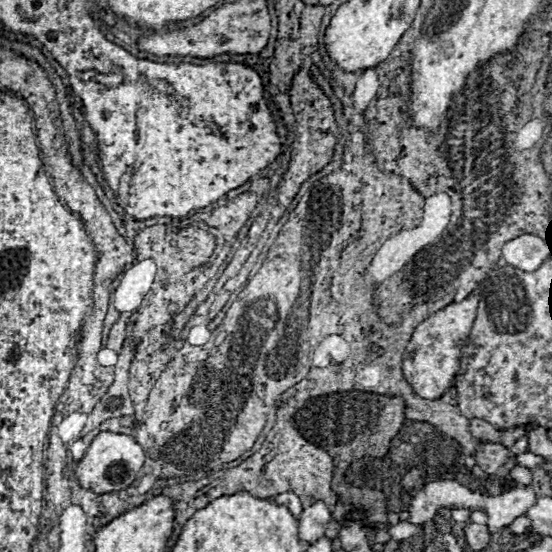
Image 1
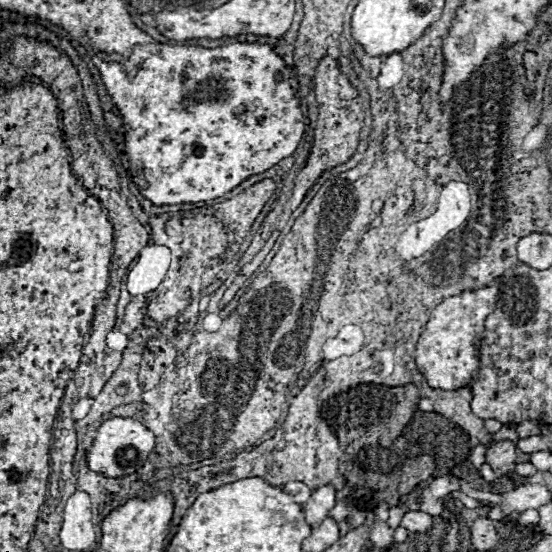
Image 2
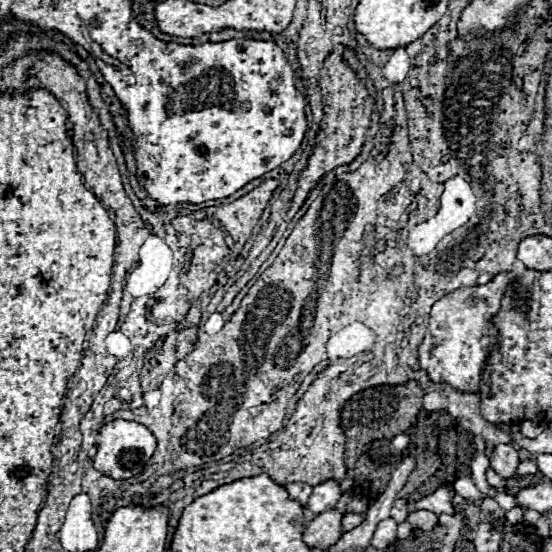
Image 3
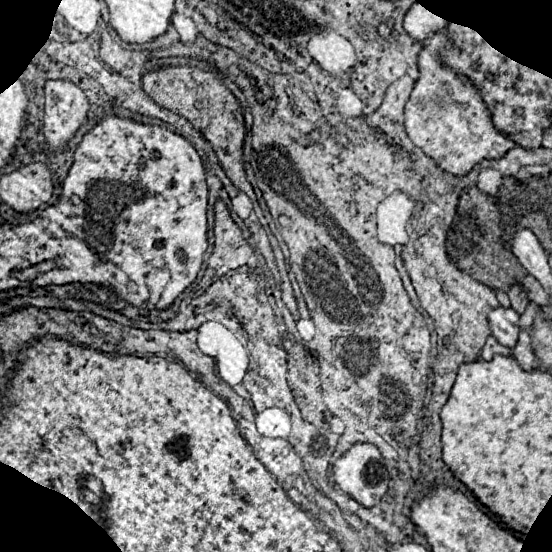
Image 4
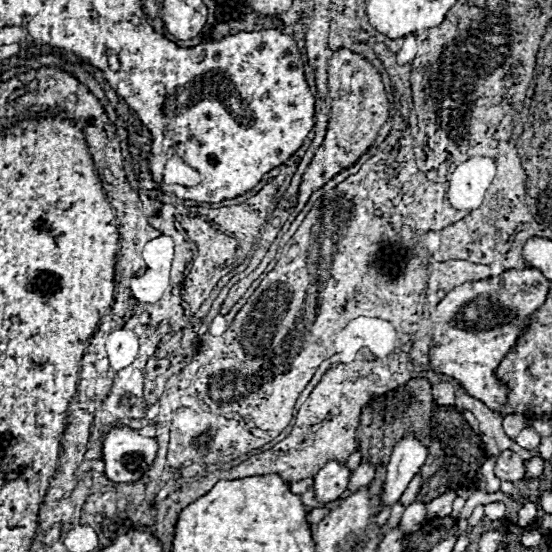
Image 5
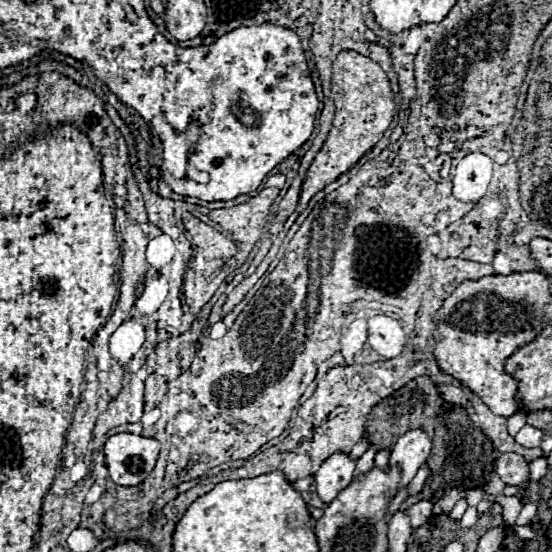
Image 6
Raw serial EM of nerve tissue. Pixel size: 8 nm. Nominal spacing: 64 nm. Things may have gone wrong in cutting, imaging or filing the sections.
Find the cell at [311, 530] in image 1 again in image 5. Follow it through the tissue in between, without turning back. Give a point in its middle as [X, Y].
[331, 482]

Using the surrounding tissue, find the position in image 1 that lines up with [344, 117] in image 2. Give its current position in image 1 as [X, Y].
[326, 127]

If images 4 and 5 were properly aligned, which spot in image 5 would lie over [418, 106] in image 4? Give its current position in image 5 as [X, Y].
[464, 297]

